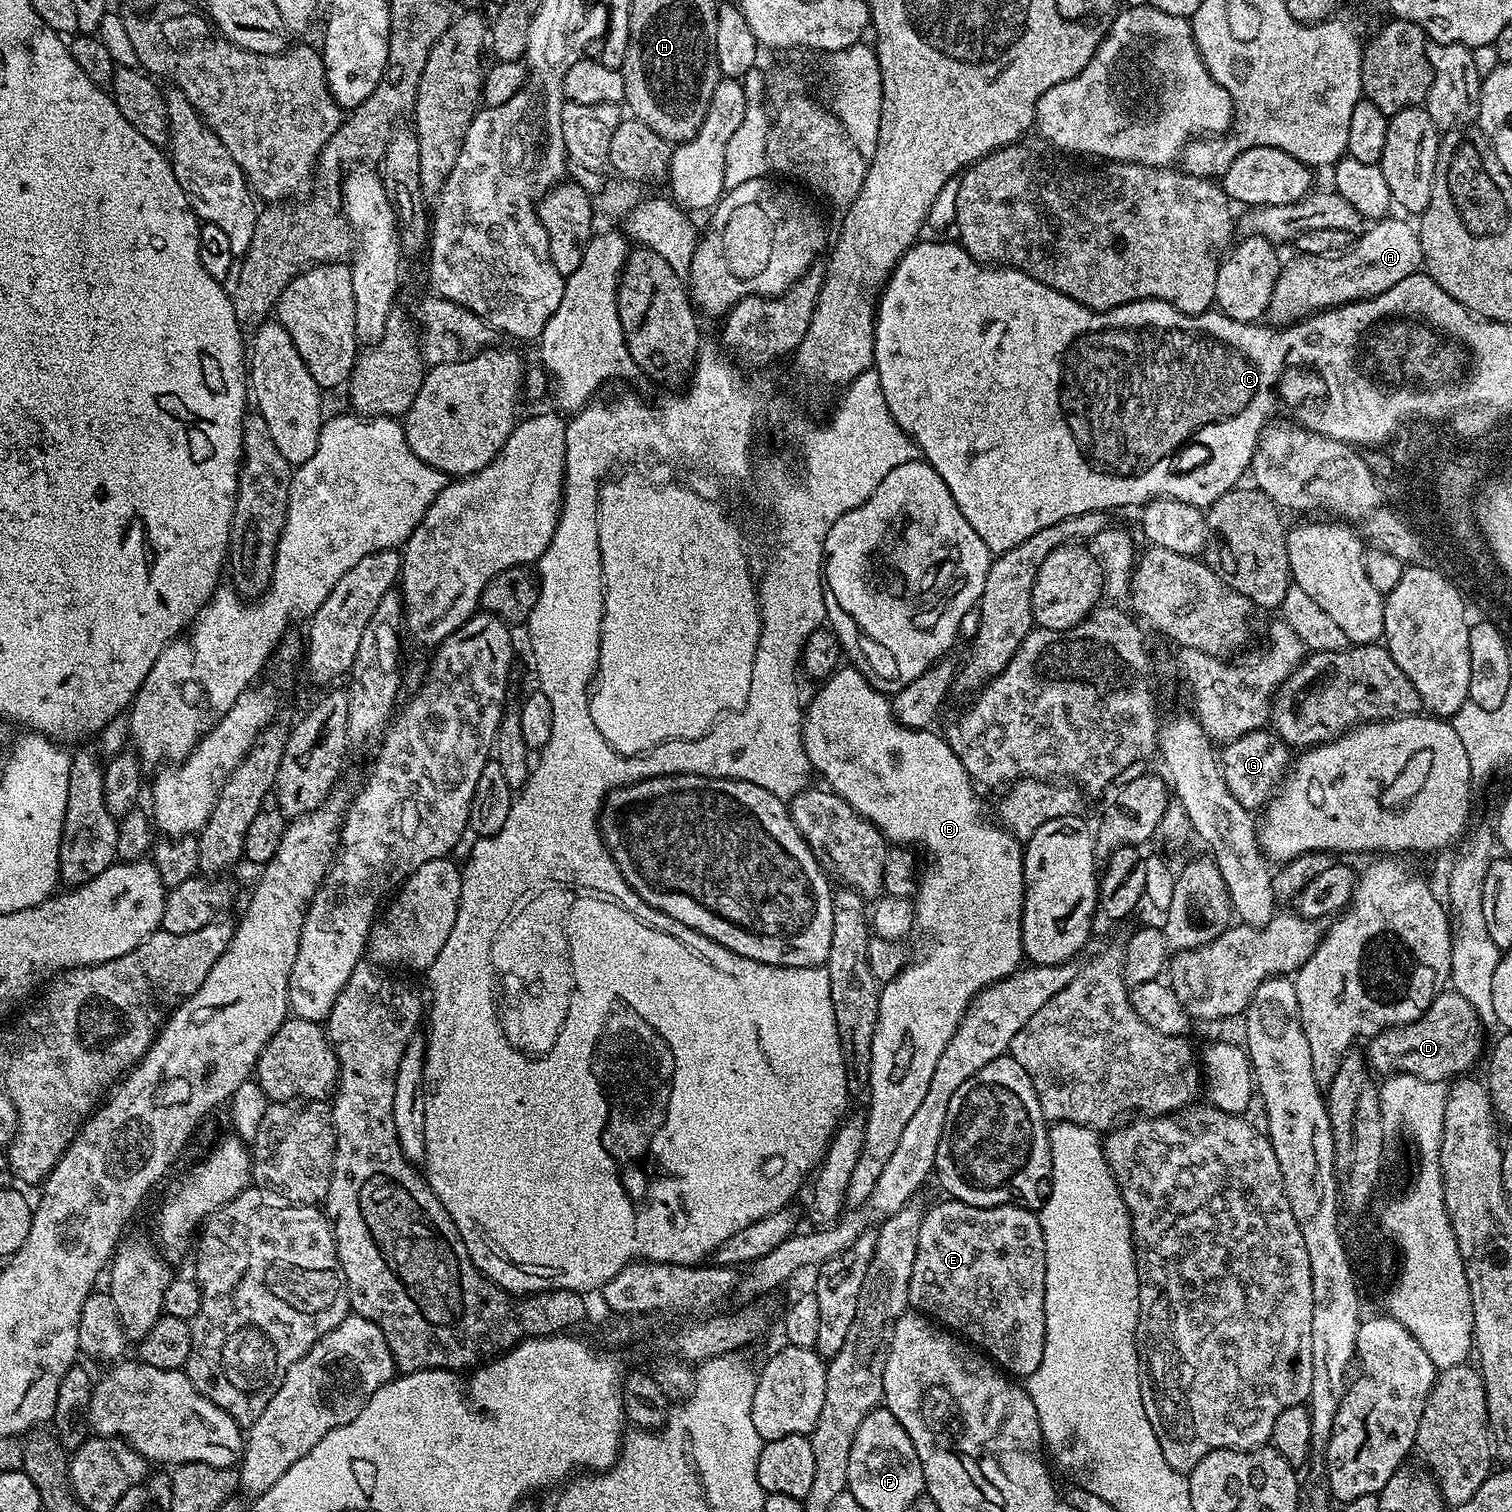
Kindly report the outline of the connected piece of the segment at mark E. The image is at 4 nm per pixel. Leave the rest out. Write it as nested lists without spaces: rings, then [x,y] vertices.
[[[944,1198],[941,1204],[933,1206],[929,1212],[923,1213],[918,1230],[918,1248],[914,1258],[914,1274],[910,1274],[910,1290],[908,1303],[915,1311],[939,1322],[945,1329],[959,1334],[967,1343],[983,1352],[993,1364],[999,1366],[1009,1377],[1027,1378],[1042,1366],[1042,1350],[1046,1342],[1046,1314],[1044,1299],[1046,1298],[1046,1242],[1042,1234],[1040,1217],[1033,1209],[1020,1208],[1017,1204],[1003,1204],[993,1208],[970,1206],[961,1200]]]

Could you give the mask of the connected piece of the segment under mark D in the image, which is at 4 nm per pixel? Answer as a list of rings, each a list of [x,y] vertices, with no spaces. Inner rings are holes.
[[[1444,990],[1434,998],[1434,1002],[1430,1002],[1422,1018],[1403,1024],[1401,1028],[1388,1028],[1371,1037],[1367,1041],[1366,1060],[1376,1074],[1405,1072],[1430,1082],[1448,1082],[1460,1074],[1455,1072],[1470,1067],[1479,1058],[1480,1051],[1482,1056],[1485,1051],[1483,1027],[1480,1015],[1470,1002],[1466,1002],[1466,998],[1462,998],[1462,994]]]

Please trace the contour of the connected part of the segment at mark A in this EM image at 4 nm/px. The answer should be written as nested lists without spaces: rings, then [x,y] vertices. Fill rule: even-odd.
[[[1394,217],[1378,220],[1371,225],[1369,232],[1361,231],[1346,252],[1331,256],[1300,254],[1295,257],[1297,260],[1289,264],[1287,261],[1280,269],[1280,277],[1270,298],[1267,323],[1272,326],[1295,324],[1297,320],[1305,320],[1326,308],[1338,308],[1353,300],[1368,300],[1390,290],[1403,278],[1415,275],[1423,265],[1419,233],[1413,225],[1411,227]]]

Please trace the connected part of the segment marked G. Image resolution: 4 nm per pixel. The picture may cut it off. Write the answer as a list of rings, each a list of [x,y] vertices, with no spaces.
[[[1271,730],[1251,732],[1237,740],[1229,740],[1223,745],[1224,753],[1219,753],[1221,774],[1242,806],[1251,810],[1260,810],[1272,799],[1280,787],[1289,767],[1290,749],[1282,737]]]

